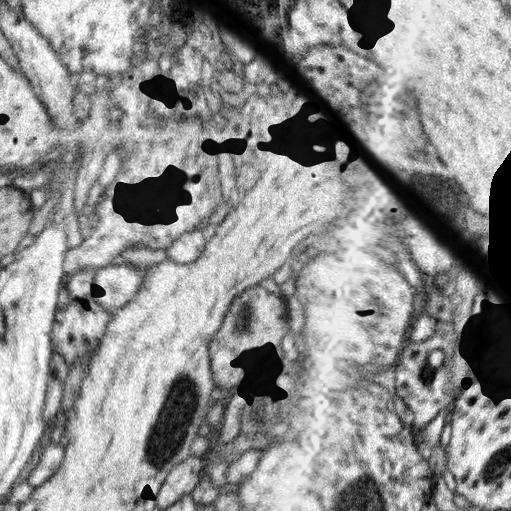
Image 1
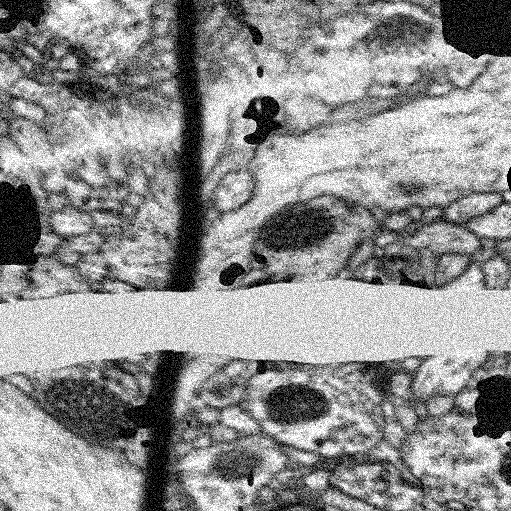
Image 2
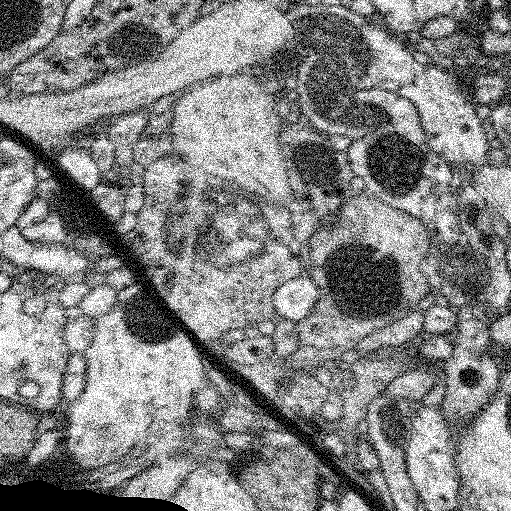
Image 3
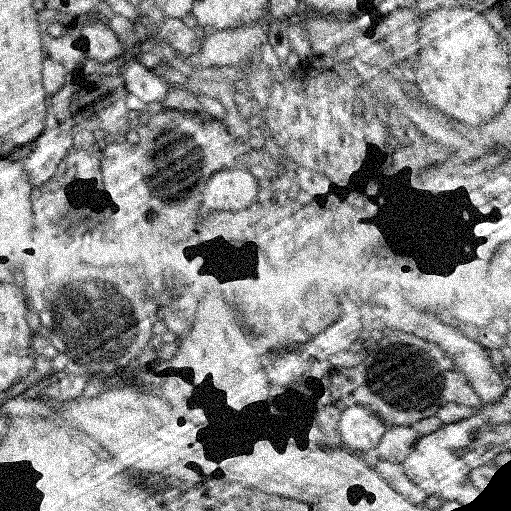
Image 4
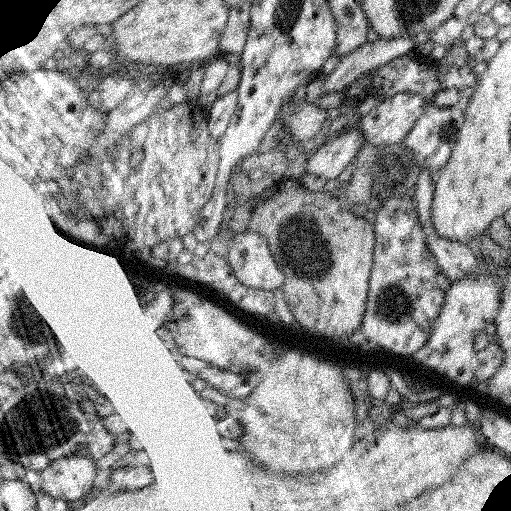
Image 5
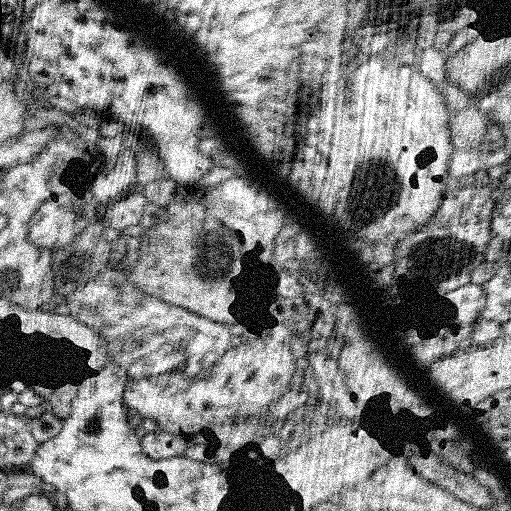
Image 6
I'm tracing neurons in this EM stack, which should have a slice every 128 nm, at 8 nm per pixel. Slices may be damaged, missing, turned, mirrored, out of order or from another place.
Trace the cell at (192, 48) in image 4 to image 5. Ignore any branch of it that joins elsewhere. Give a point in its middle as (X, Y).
(367, 57)

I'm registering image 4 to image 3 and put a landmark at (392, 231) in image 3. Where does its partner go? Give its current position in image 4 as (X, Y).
(126, 182)

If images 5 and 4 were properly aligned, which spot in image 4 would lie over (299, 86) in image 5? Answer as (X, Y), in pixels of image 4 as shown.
(208, 33)

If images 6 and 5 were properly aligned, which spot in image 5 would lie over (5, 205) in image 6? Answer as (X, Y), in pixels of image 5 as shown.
(427, 74)

